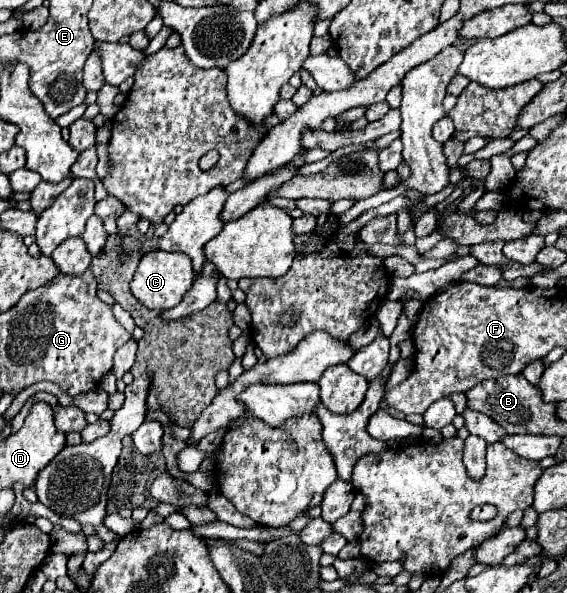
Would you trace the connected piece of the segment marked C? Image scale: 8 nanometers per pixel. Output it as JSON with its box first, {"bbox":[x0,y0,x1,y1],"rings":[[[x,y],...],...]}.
{"bbox":[131,250,197,310],"rings":[[[155,250],[141,258],[141,262],[135,270],[135,276],[131,280],[131,292],[147,308],[157,308],[157,310],[175,308],[175,304],[179,304],[183,300],[183,294],[191,288],[195,278],[197,276],[193,272],[193,266],[191,266],[191,260],[187,254]]]}

